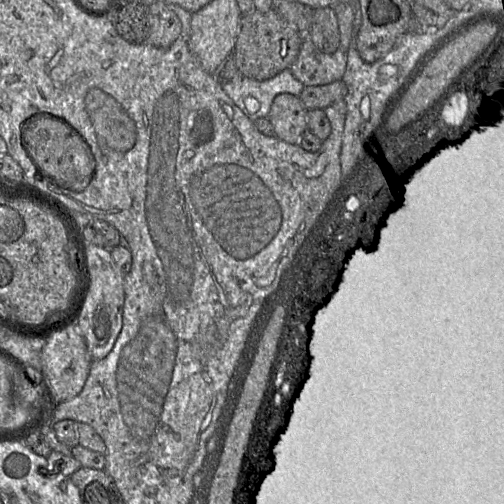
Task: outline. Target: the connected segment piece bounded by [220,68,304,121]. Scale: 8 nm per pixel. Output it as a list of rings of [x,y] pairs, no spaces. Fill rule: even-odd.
[[[289,68],[264,81],[247,78],[237,71],[230,81],[220,82],[225,93],[251,121],[267,118],[277,95],[289,93],[299,96],[304,88]]]

